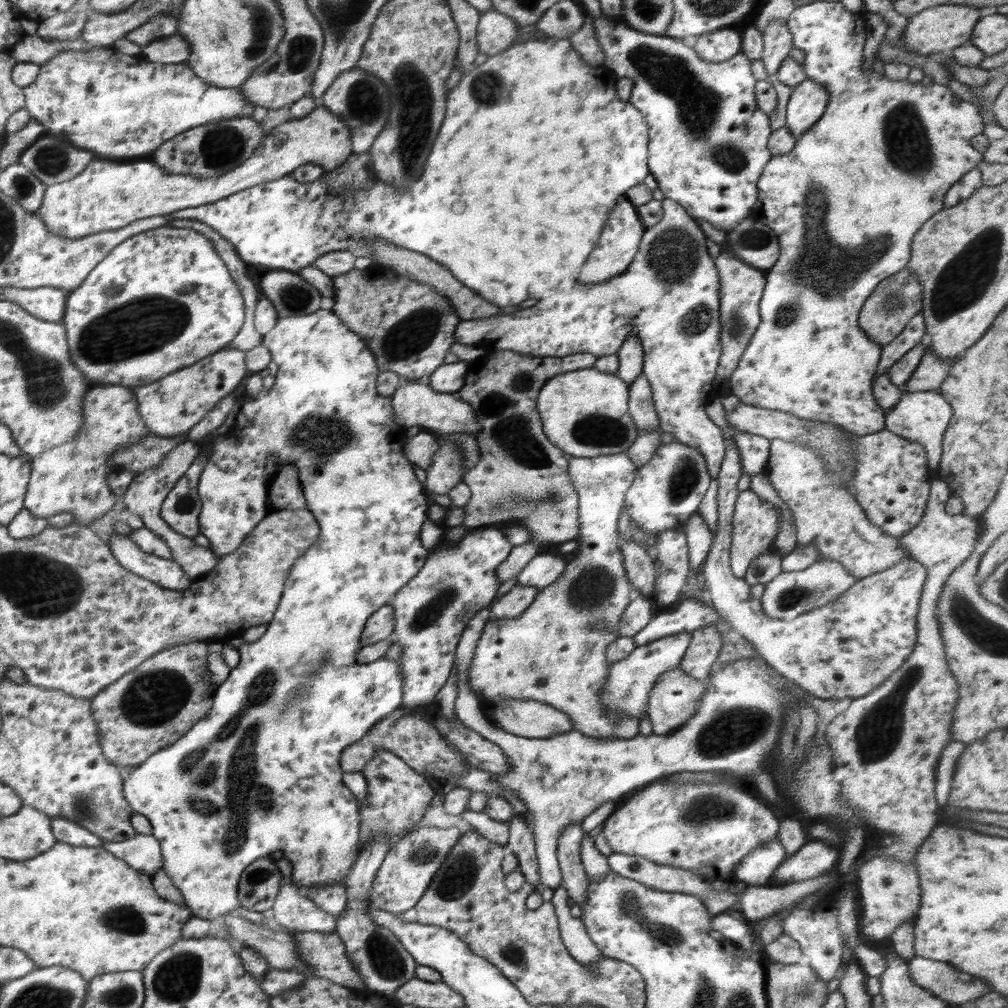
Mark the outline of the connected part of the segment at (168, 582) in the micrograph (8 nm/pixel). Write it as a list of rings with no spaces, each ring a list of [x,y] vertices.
[[[114,531],[108,540],[117,561],[126,567],[126,570],[170,590],[184,590],[194,582],[194,578],[188,576],[177,562],[146,554],[128,537]]]

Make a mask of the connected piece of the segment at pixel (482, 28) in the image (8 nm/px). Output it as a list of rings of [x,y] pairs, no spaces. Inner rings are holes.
[[[490,9],[480,15],[476,34],[478,52],[488,57],[494,56],[512,46],[518,34],[518,25],[514,19]]]

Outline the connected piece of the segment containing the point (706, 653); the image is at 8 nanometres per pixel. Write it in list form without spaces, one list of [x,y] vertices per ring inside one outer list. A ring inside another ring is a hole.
[[[714,623],[695,630],[679,664],[681,669],[694,678],[706,680],[724,641],[723,634]]]

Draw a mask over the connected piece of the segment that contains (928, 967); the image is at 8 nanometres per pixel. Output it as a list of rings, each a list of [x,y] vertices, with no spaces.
[[[918,955],[908,962],[908,976],[934,997],[956,1005],[976,1001],[992,991],[980,978],[961,972],[946,962]]]

